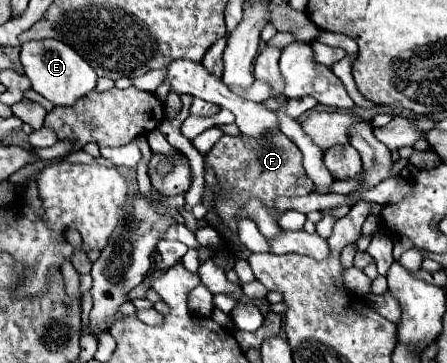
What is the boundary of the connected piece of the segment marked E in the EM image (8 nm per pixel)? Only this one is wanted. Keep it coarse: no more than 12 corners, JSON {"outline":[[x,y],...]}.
{"outline":[[24,43],[20,61],[32,89],[74,105],[98,81],[70,45]]}

